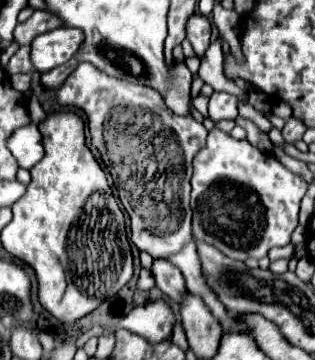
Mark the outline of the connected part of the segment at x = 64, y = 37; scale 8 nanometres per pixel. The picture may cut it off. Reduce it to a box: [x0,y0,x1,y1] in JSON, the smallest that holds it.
[32,27,84,73]

